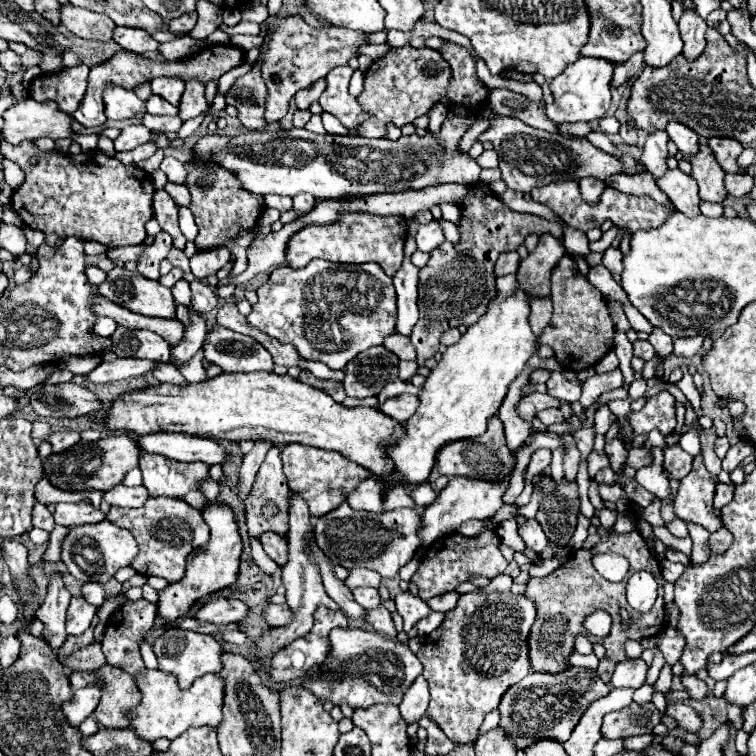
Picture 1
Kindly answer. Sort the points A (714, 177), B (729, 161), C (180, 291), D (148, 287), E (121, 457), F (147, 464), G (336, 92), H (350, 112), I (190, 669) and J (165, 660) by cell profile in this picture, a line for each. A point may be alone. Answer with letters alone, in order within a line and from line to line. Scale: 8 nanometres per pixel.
A
B
C
D
E
F
G H
I J

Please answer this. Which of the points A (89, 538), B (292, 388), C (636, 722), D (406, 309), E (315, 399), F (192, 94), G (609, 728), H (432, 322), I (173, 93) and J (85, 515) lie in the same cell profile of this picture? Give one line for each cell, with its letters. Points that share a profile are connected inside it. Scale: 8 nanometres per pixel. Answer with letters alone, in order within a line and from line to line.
A
B E
C G
D
F
H
I
J

